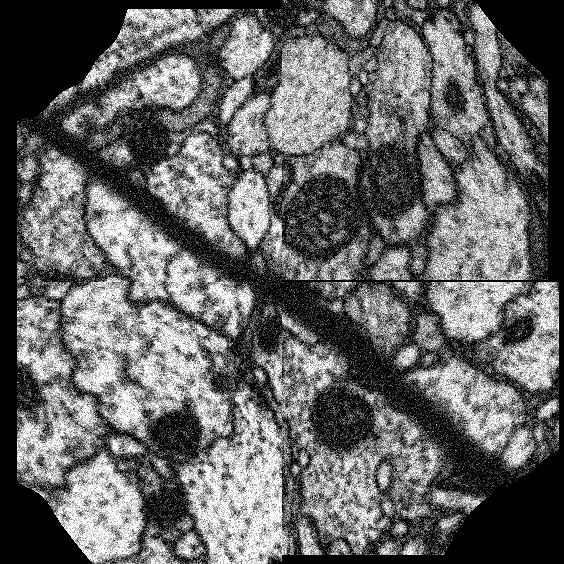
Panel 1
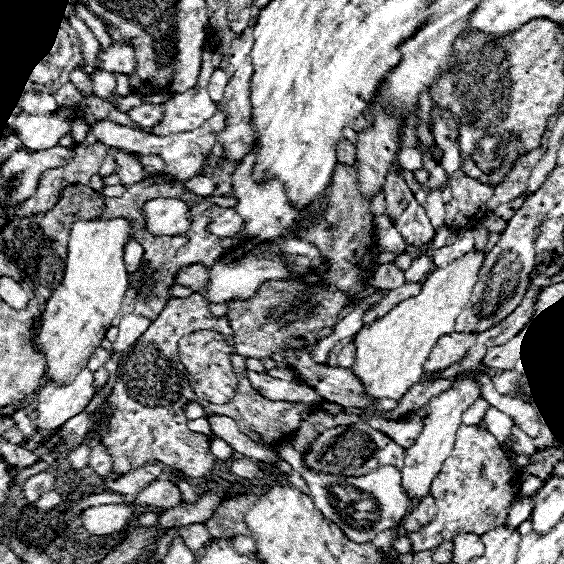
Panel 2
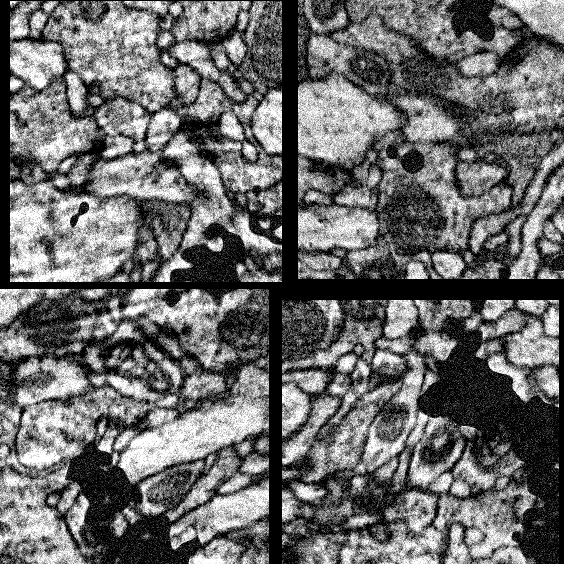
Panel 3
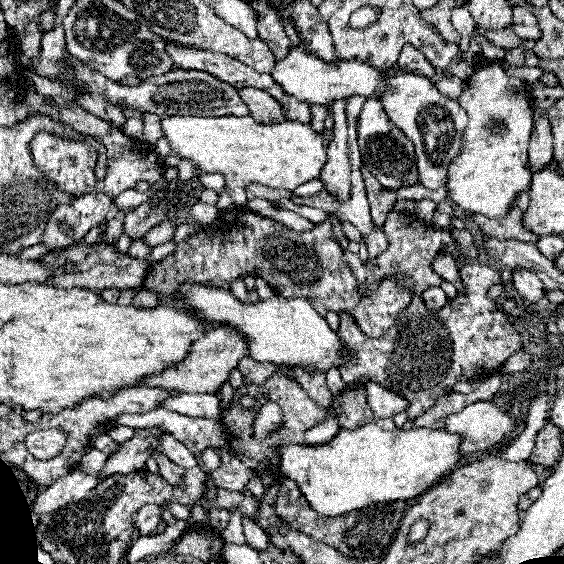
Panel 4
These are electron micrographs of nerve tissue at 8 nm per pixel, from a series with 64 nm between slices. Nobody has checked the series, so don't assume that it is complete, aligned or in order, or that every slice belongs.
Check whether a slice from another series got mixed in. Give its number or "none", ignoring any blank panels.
1

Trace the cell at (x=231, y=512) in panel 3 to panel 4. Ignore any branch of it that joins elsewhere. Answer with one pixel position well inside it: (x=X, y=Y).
(x=312, y=80)

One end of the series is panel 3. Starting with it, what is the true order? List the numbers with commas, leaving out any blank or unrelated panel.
3, 4, 2

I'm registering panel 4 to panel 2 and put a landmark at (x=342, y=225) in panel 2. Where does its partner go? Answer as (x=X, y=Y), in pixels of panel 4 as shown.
(x=209, y=275)

